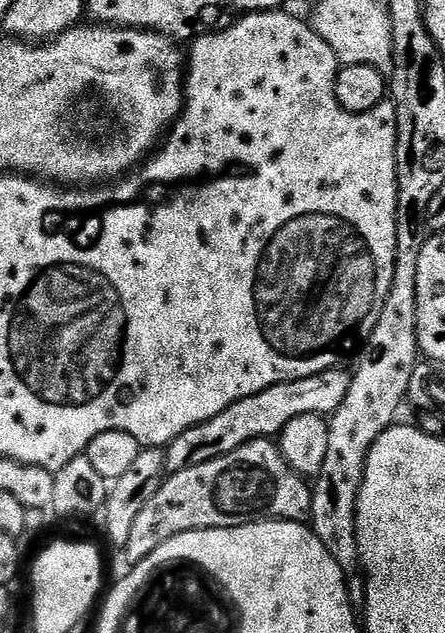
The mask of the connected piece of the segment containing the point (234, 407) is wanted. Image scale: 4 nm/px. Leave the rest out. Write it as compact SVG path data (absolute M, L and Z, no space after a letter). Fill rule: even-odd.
M334 368L315 372L315 376L280 382L271 388L263 388L263 392L255 392L255 396L235 400L235 404L231 404L231 408L223 408L219 416L211 416L211 420L203 420L177 437L176 442L168 447L165 456L166 473L170 475L198 467L207 460L227 456L227 452L235 452L235 448L243 448L243 444L260 438L276 439L283 428L295 420L295 416L332 416L347 397L350 377L348 369Z

